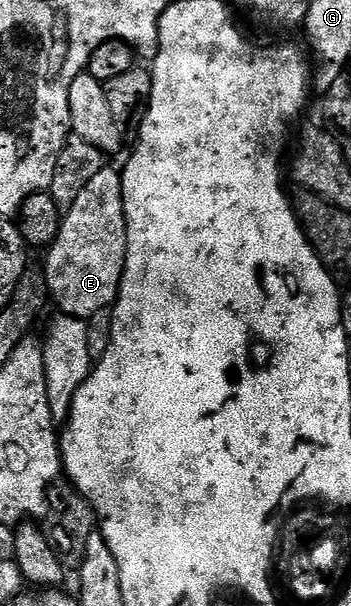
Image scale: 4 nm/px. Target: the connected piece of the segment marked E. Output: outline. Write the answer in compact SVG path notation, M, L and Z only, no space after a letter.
M106 166L102 170L98 170L98 174L94 174L94 178L90 178L90 182L86 182L86 186L82 186L82 190L78 194L78 198L74 198L74 202L63 213L60 229L56 235L56 241L47 249L48 261L42 265L44 277L48 280L48 294L53 305L57 304L59 311L65 316L79 316L81 318L89 318L98 310L103 308L112 308L116 302L116 296L120 293L120 279L124 273L124 259L126 258L126 218L124 217L124 199L122 198L122 184L120 182L120 172L112 169L112 166Z

